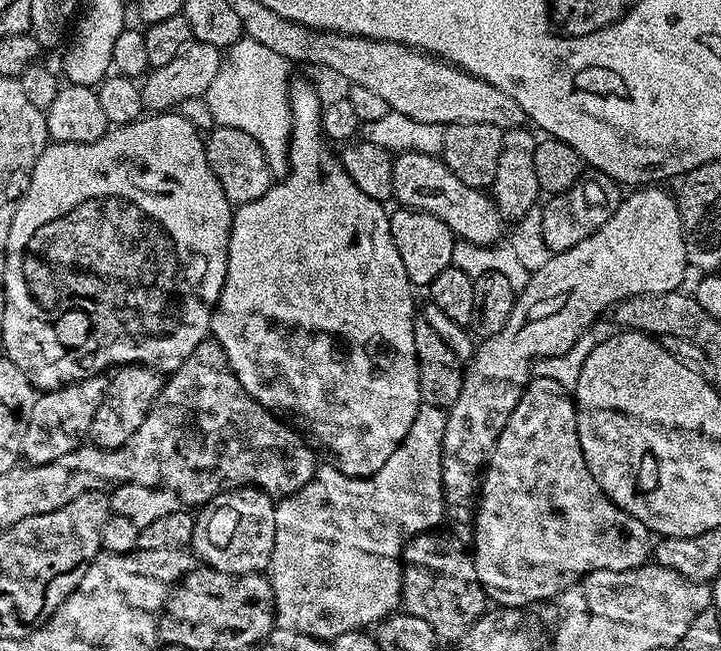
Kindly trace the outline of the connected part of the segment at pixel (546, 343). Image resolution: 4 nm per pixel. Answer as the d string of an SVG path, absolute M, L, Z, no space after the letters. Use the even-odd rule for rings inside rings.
M640 186L621 199L618 210L590 238L582 238L578 246L565 252L549 255L548 261L528 277L526 286L519 289L516 305L502 330L493 336L485 336L477 343L476 352L467 361L462 378L462 394L458 402L447 409L446 434L442 434L442 486L447 523L452 523L451 535L461 542L474 536L474 501L480 491L482 473L492 455L494 446L514 414L514 406L524 393L524 387L532 376L532 366L547 356L560 356L576 345L578 338L593 327L600 315L631 296L649 296L674 292L681 287L684 275L690 272L686 242L682 230L682 218L676 205L676 197L664 186Z

